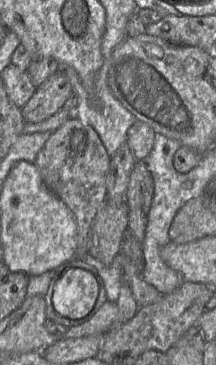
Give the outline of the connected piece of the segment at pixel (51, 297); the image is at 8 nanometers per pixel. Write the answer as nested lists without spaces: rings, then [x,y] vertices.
[[[76,257],[53,271],[45,295],[46,317],[69,328],[88,320],[106,301],[104,282],[97,270]]]

